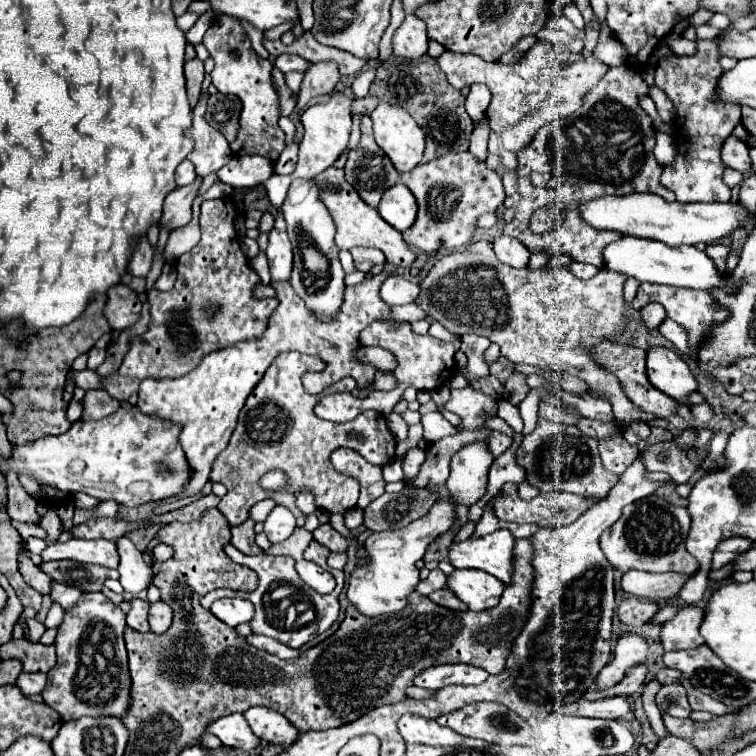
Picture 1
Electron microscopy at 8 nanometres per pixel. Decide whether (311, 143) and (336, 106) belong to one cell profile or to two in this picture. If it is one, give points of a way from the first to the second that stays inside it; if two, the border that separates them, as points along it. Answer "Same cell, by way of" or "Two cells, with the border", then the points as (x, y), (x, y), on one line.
Same cell, by way of (320, 125)

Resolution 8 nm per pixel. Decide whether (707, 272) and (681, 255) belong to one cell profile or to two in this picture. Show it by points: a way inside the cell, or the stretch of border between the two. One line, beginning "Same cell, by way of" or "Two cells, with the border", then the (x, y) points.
Same cell, by way of (694, 260)

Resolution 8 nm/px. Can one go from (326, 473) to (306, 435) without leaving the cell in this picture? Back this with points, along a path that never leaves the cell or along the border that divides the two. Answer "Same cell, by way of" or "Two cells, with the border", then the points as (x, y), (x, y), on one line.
Same cell, by way of (318, 466)

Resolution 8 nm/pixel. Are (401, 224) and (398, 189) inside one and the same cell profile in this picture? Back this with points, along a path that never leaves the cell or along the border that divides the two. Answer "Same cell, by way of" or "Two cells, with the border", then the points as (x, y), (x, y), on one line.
Same cell, by way of (408, 216)

